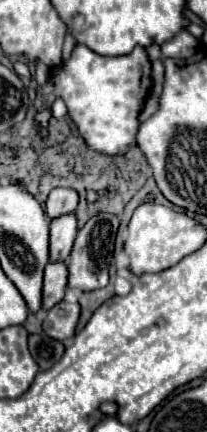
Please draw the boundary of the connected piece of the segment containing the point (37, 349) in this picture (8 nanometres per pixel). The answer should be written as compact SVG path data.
M31 334L29 336L29 350L31 350L31 356L35 358L35 362L39 364L39 368L49 370L53 364L59 362L59 358L65 352L65 346L53 338Z

